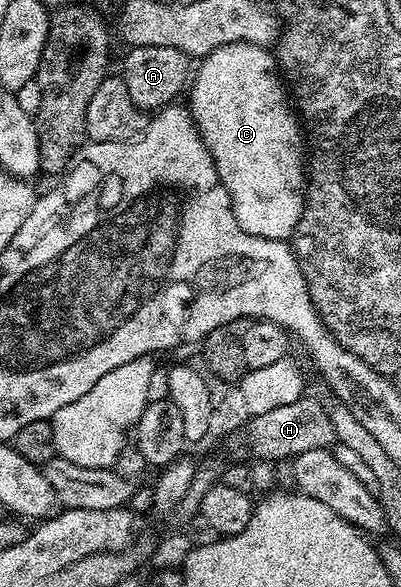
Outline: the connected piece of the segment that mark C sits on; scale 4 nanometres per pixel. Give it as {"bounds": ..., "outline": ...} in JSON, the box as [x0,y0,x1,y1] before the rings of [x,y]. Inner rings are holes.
{"bounds":[188,41,308,242],"outline":[[[241,41],[212,51],[201,58],[199,65],[202,66],[199,69],[197,66],[188,89],[188,108],[216,163],[220,183],[228,191],[236,223],[253,237],[289,242],[296,223],[300,223],[308,173],[304,168],[304,133],[288,100],[288,89],[280,76],[275,54],[269,48]]]}

